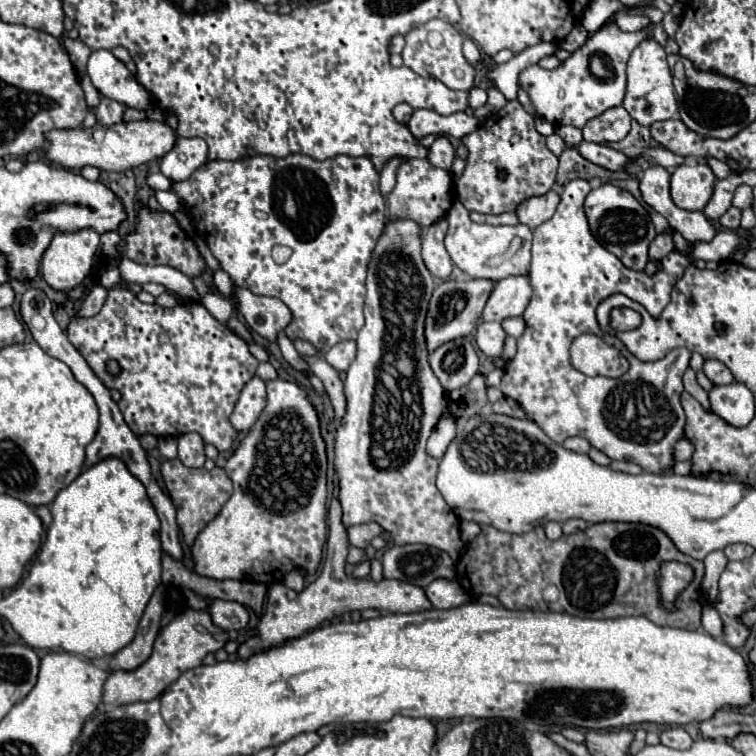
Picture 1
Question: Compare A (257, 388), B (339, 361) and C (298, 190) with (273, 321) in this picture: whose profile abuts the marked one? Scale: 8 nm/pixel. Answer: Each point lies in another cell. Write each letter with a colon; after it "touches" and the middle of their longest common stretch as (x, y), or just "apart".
A: apart
B: apart
C: touches (270, 296)

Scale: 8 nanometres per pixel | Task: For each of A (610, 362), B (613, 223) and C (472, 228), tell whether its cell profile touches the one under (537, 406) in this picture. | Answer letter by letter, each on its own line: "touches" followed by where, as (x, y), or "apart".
A: touches (605, 342)
B: touches (600, 243)
C: touches (531, 253)

